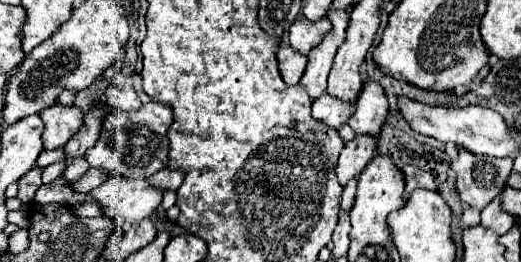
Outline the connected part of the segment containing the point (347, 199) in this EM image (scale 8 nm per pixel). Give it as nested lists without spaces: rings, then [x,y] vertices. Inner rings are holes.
[[[351,179],[347,183],[347,187],[343,189],[343,195],[341,195],[341,201],[339,201],[339,211],[351,211],[351,205],[353,205],[353,199],[355,199],[355,183],[357,179]]]

